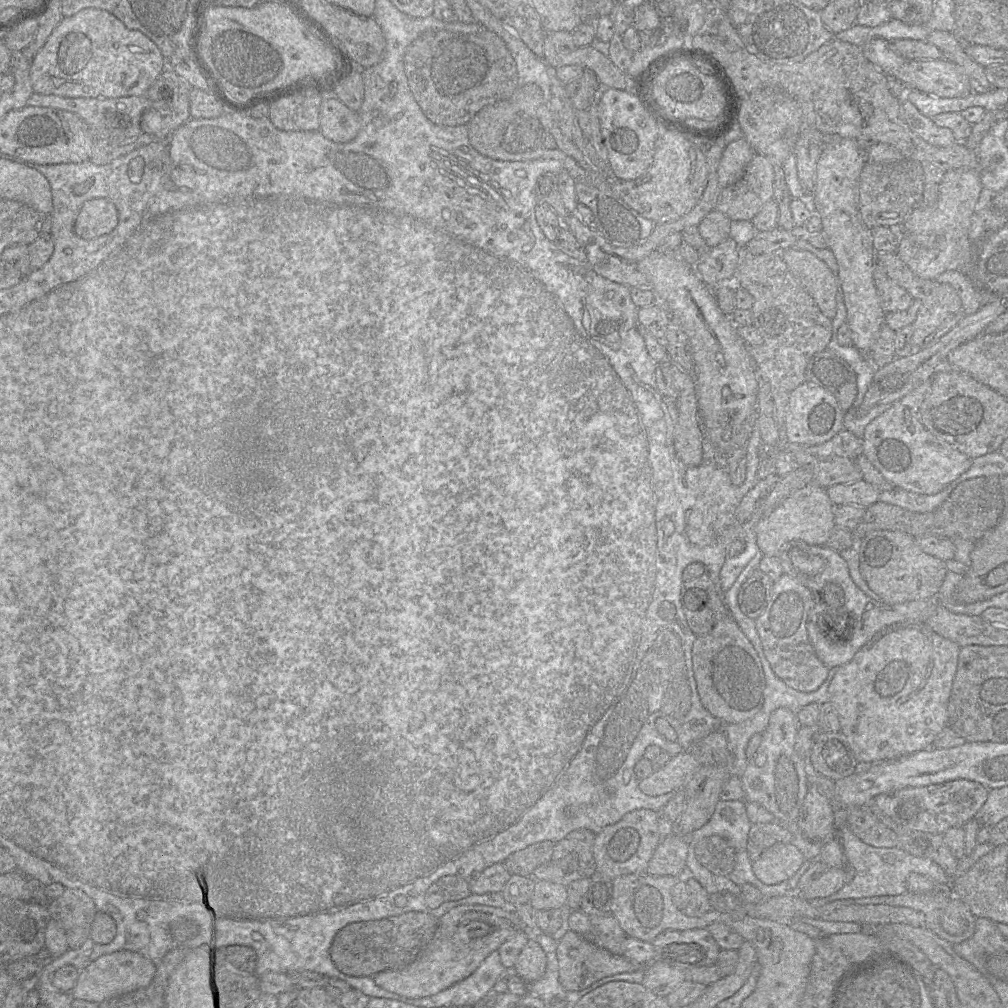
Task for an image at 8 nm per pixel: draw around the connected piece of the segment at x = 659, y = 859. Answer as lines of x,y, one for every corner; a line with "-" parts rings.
670,834
661,840
650,859
646,872
650,875
670,875
681,879
686,870
689,837

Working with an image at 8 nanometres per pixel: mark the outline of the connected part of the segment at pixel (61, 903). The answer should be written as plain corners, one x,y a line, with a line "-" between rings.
66,888
59,898
49,900
47,907
51,918
64,929
69,949
79,949
89,938
98,912
92,899
80,889

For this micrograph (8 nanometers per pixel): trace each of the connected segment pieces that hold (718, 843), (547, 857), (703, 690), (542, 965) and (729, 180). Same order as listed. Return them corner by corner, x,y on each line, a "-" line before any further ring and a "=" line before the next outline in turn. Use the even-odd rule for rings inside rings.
719,835
702,838
695,847
698,861
711,873
729,876
736,863
736,853
732,843
=
542,841
509,856
504,866
511,875
531,876
536,868
551,861
555,843
=
725,617
712,630
698,636
692,661
702,705
723,724
739,724
760,711
764,702
765,677
760,658
732,617
=
530,938
514,965
516,974
526,984
531,984
542,978
546,971
546,966
546,953
535,940
=
745,137
729,142
724,148
717,170
719,186
723,189
736,183
744,174
754,154

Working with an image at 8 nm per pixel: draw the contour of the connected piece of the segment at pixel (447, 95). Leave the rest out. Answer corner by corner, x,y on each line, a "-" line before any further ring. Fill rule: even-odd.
487,29
476,35
425,31
407,47
404,65
410,90
424,115
443,127
467,125
482,108
509,99
519,87
514,58
504,41

